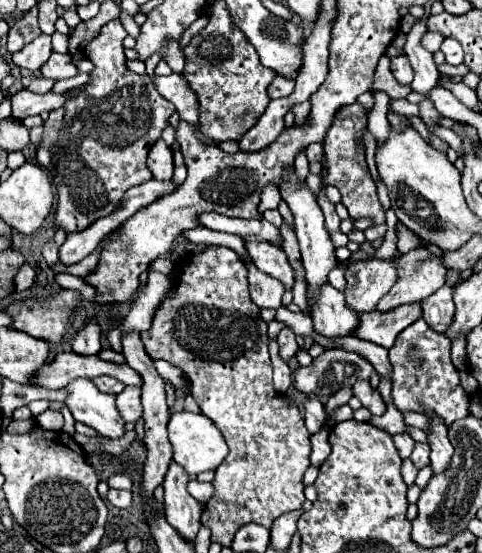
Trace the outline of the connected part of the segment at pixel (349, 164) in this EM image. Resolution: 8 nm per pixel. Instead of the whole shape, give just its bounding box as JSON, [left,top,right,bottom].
[323,104,385,224]

